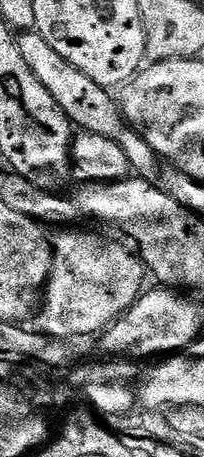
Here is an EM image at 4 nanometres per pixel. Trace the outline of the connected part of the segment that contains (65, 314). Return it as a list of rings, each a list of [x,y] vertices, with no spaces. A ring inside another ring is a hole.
[[[71,227],[66,231],[59,231],[57,235],[53,237],[53,248],[54,248],[54,261],[52,263],[51,273],[48,276],[45,288],[41,293],[41,304],[38,306],[37,312],[34,314],[33,322],[35,321],[34,328],[40,333],[47,334],[50,337],[55,338],[70,338],[70,339],[87,339],[87,336],[98,335],[107,328],[111,322],[116,321],[119,316],[123,314],[131,304],[136,301],[138,297],[144,292],[145,284],[143,280],[149,277],[149,270],[143,263],[142,257],[139,256],[138,252],[126,249],[119,241],[114,241],[111,237],[102,237],[99,233],[82,233],[79,227]]]

